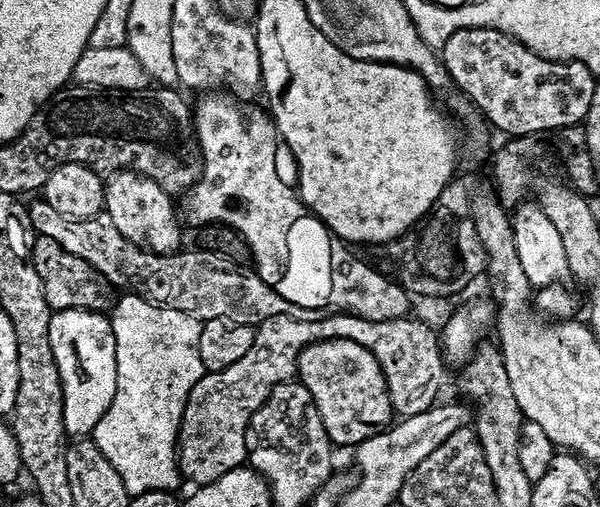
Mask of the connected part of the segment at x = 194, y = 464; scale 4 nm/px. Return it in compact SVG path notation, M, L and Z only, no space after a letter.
M332 312L327 316L321 316L318 320L294 320L290 316L274 316L270 320L260 323L255 327L256 335L254 344L250 344L250 352L242 356L230 368L222 368L206 372L198 384L190 392L190 396L184 405L184 415L180 421L180 437L176 447L176 461L180 473L185 479L188 478L197 487L210 484L218 480L226 472L245 465L250 449L248 444L248 425L252 422L252 414L262 408L262 404L268 399L274 387L283 382L297 377L296 361L303 350L322 340L331 338L345 338L362 344L362 348L370 351L378 360L382 372L386 376L386 388L390 392L392 409L400 418L418 416L418 412L426 412L431 406L437 405L441 397L440 385L444 382L444 370L446 363L440 349L440 339L437 331L431 330L424 322L419 322L413 316L395 318L374 322L359 318L357 314L345 314L343 312Z

